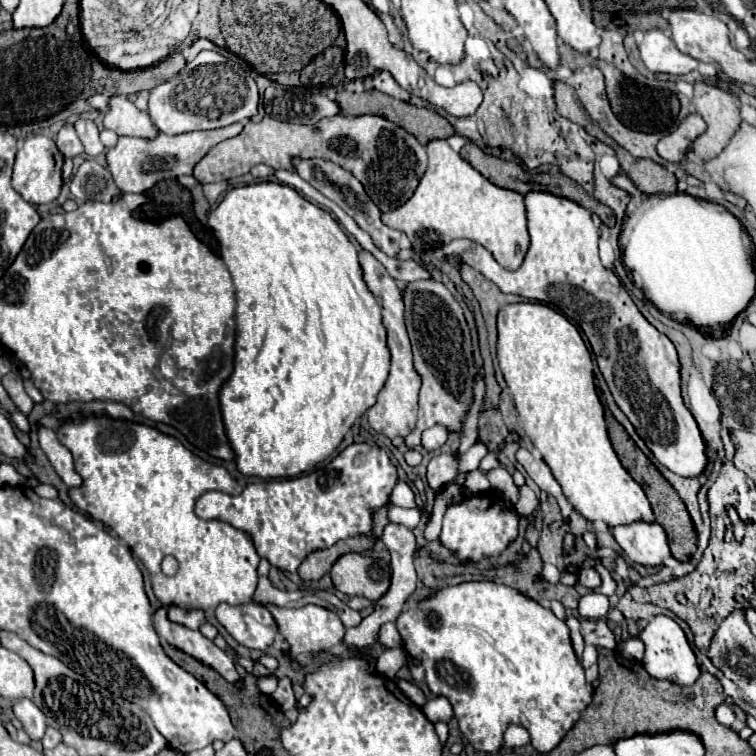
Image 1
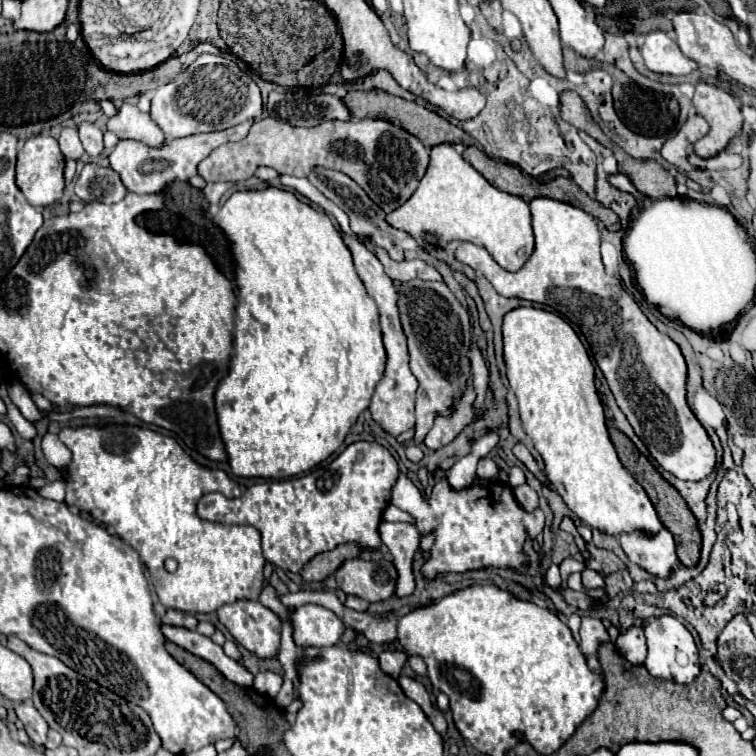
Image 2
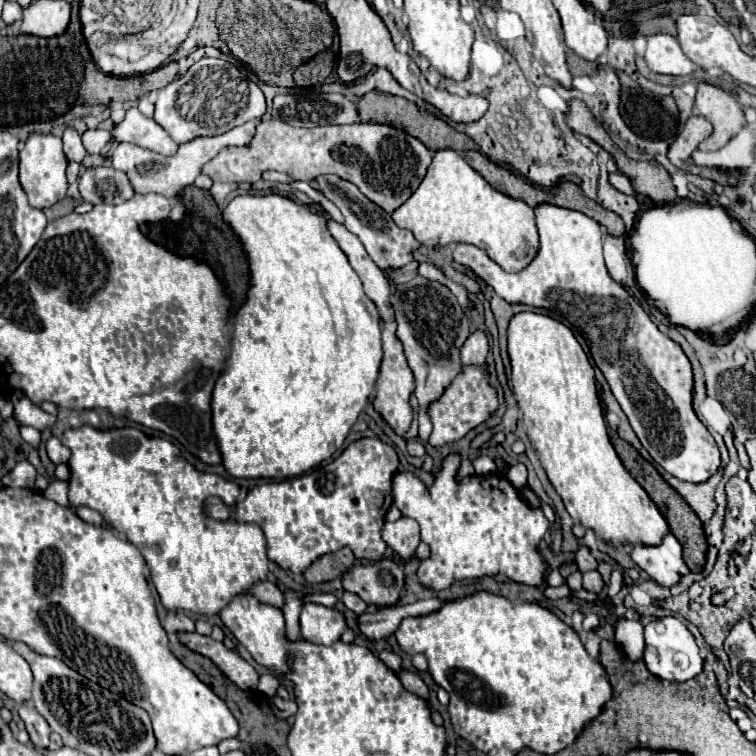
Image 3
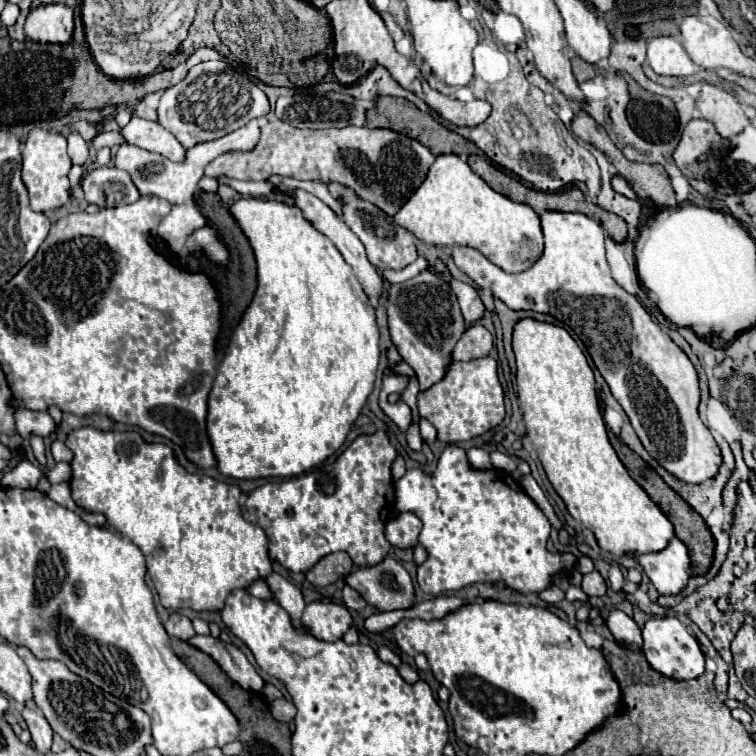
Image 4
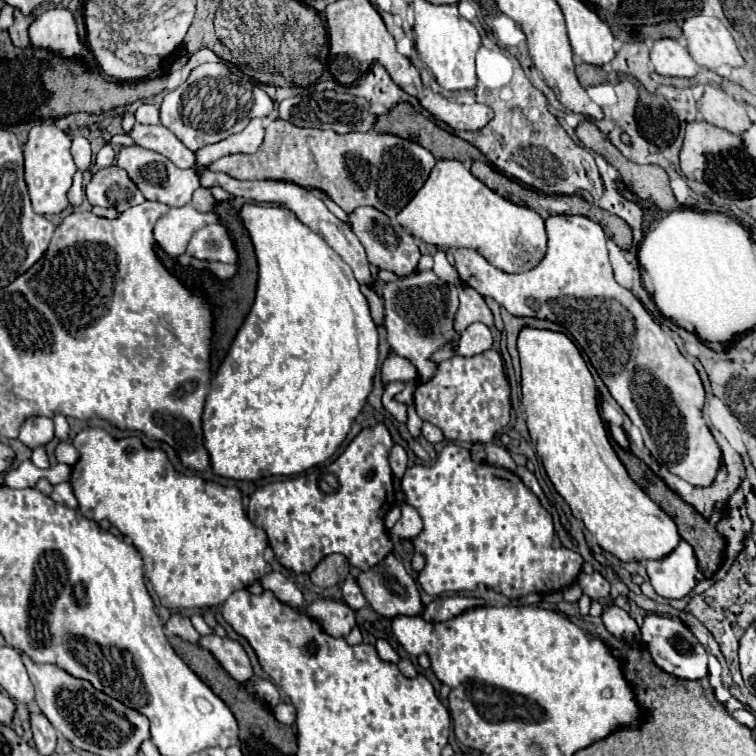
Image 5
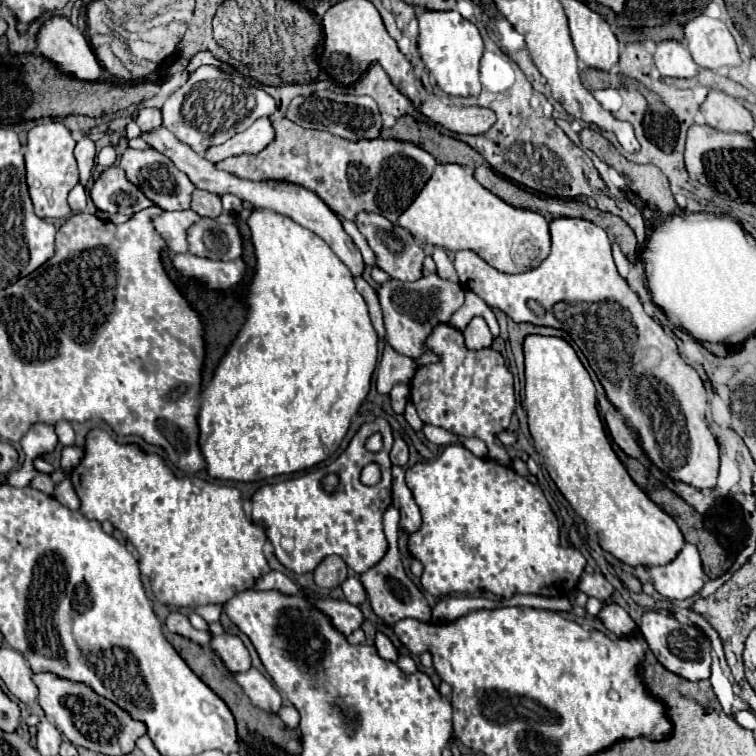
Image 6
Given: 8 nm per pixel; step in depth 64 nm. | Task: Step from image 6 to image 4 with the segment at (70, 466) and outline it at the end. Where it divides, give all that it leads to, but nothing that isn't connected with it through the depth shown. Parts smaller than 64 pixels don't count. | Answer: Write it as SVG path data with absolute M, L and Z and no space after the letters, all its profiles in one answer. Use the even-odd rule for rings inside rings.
M56 440L56 442L52 442L52 456L54 456L56 462L70 462L72 460L72 450L64 442Z

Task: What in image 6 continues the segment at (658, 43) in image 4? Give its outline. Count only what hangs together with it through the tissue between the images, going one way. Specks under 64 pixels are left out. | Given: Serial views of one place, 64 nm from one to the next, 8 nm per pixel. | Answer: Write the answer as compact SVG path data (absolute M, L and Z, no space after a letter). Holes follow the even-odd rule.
M664 40L658 44L654 64L662 76L692 78L698 74L698 64L692 60L688 48L676 40Z

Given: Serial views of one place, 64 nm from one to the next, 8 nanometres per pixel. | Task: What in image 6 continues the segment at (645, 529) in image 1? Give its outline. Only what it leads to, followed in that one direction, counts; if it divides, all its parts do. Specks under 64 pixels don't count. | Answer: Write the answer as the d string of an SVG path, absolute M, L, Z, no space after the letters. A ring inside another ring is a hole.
M686 544L672 564L652 566L650 574L654 588L670 600L690 598L698 594L706 582L700 554L694 544Z

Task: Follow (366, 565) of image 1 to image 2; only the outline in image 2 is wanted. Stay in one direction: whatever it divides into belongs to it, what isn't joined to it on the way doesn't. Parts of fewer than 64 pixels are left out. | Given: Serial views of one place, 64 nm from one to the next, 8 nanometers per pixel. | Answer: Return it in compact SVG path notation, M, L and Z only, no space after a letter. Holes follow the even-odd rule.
M348 560L334 574L338 586L346 594L354 594L366 602L382 602L394 596L398 572L392 562L380 560Z

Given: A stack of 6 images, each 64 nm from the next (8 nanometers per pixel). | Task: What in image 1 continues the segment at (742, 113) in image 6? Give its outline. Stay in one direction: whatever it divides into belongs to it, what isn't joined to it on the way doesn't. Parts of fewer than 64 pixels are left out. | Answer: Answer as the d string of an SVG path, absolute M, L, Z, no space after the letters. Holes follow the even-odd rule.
M696 82L692 104L708 124L704 136L694 140L692 150L702 160L712 160L724 150L728 140L740 128L738 98L718 86Z

